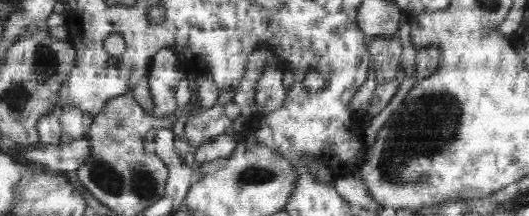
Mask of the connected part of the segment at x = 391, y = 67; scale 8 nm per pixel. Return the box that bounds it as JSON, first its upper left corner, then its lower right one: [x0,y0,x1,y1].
[368,32,406,83]

